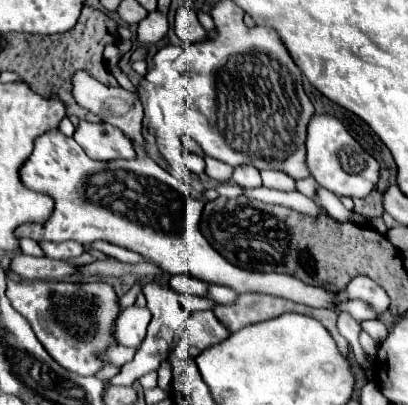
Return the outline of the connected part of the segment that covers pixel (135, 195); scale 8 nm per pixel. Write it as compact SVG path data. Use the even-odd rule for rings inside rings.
M54 129L36 139L28 165L24 163L20 169L20 179L28 189L42 191L56 201L52 217L44 225L22 225L22 229L18 229L20 237L56 243L78 241L84 245L104 239L140 253L144 259L156 263L170 275L184 273L204 283L230 287L236 293L266 293L324 309L336 309L336 303L340 301L340 293L308 285L292 275L254 273L230 265L230 261L214 251L200 233L198 225L204 203L190 197L186 183L172 177L150 157L106 163L94 161L74 139Z

